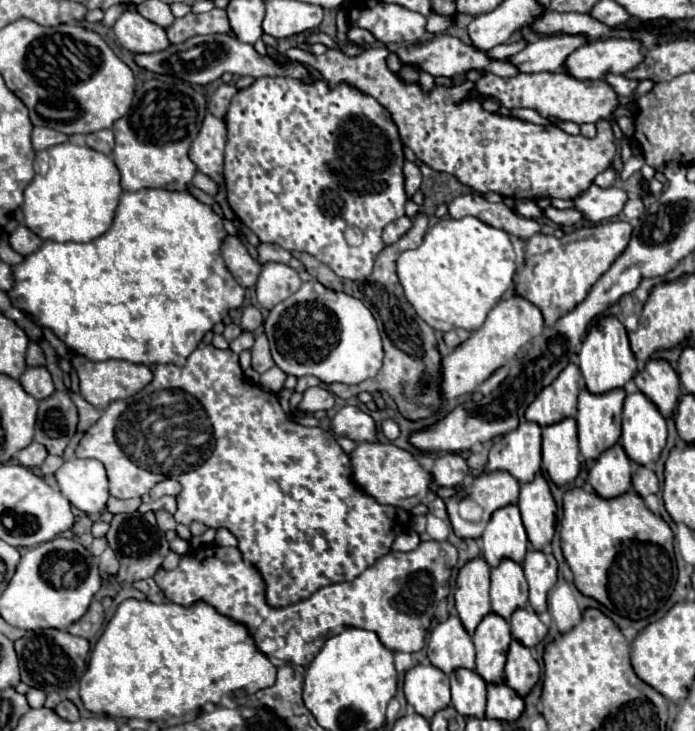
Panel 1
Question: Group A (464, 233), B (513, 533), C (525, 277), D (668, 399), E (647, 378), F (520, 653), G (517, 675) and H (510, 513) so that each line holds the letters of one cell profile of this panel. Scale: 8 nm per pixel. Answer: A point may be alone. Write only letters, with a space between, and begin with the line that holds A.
A
B H
C
D E
F G

